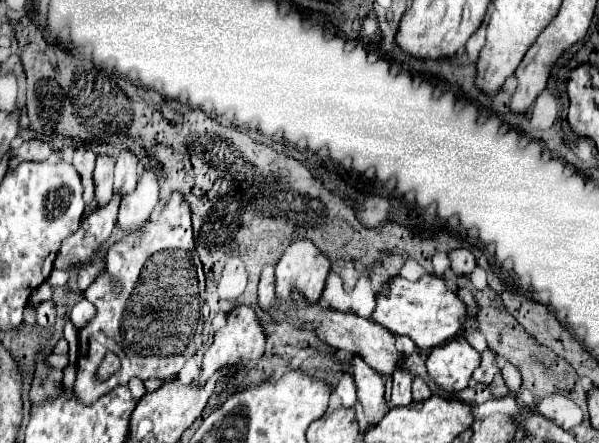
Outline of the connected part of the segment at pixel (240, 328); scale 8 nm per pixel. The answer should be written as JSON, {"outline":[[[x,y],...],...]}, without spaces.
{"outline":[[[245,305],[233,309],[227,315],[227,325],[215,333],[213,345],[207,349],[207,353],[203,357],[203,369],[201,369],[199,385],[205,385],[205,381],[223,367],[237,367],[237,373],[247,371],[251,365],[259,363],[259,359],[263,357],[263,347],[265,347],[265,333],[257,321],[255,311],[251,307],[245,307]]]}

